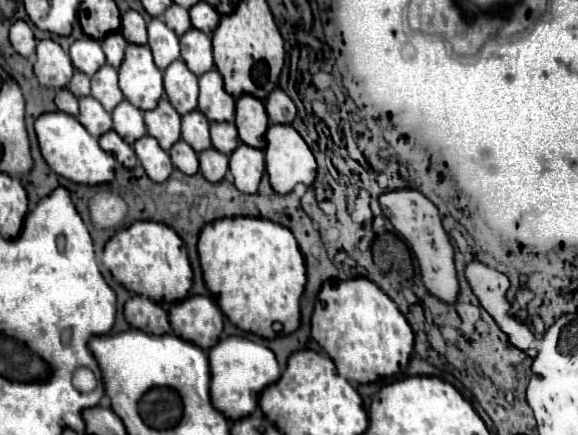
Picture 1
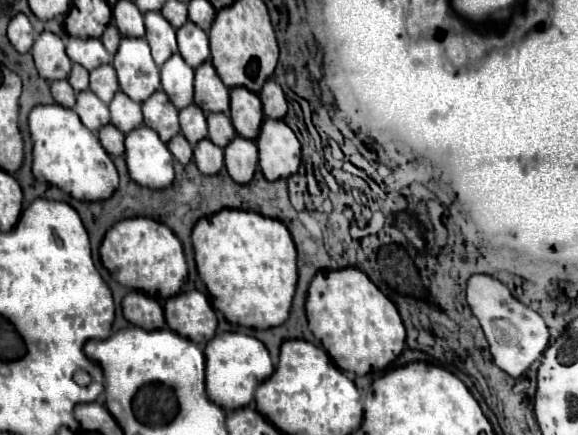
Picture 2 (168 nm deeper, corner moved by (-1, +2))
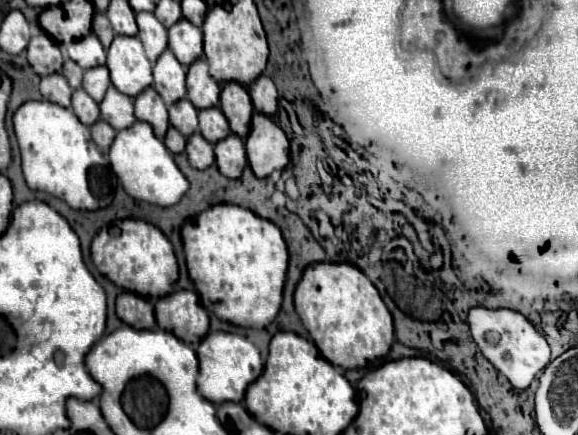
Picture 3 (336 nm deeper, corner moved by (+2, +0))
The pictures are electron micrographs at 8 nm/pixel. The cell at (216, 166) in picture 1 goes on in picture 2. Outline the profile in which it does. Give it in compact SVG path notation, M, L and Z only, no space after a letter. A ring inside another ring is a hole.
M203 139L193 147L193 159L203 175L215 175L223 167L223 149Z

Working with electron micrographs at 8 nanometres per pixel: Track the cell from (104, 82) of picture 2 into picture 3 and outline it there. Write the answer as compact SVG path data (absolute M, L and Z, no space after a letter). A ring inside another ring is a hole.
M92 67L84 73L84 81L82 87L88 95L92 95L92 99L96 99L96 103L100 103L106 95L106 89L110 87L110 73L108 67Z

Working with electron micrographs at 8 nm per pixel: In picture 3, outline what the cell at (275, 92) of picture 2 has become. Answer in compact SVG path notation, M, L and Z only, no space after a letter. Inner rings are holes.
M260 75L260 79L256 79L256 83L252 83L252 87L248 87L248 93L250 93L254 109L258 113L264 113L264 115L274 115L276 113L278 91L276 91L276 85L272 83L270 77Z

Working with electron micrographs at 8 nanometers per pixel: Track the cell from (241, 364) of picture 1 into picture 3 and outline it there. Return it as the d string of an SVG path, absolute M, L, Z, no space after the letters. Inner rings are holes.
M208 333L204 341L198 345L198 359L200 359L200 375L196 377L196 387L204 399L210 403L240 403L244 399L246 387L256 381L264 371L264 361L260 357L260 351L254 343L250 343L246 337L234 335L234 333Z

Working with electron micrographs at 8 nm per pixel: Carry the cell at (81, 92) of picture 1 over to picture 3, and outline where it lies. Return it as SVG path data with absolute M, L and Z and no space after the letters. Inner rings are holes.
M66 59L62 75L66 77L66 81L70 83L70 87L72 87L72 89L80 89L80 87L82 87L82 77L84 77L84 69L82 69L82 67L78 67L78 65L74 63L74 61Z

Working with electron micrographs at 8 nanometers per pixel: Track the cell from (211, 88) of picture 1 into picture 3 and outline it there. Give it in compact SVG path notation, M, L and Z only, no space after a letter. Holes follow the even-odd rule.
M204 57L190 65L186 75L186 87L188 99L196 109L220 107L220 85L208 75L208 65Z

